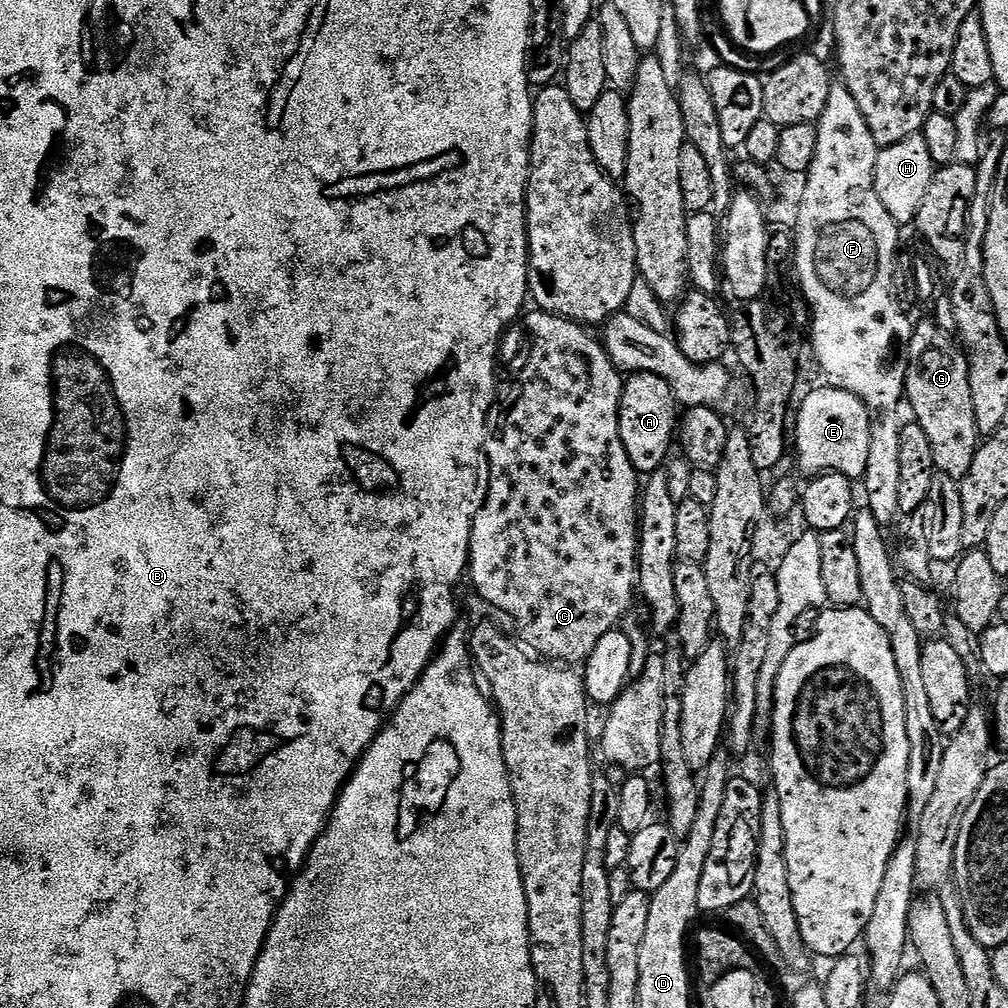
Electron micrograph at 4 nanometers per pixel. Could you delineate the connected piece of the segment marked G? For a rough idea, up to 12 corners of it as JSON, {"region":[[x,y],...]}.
{"region":[[928,318],[906,345],[906,404],[937,473],[974,466],[968,357]]}

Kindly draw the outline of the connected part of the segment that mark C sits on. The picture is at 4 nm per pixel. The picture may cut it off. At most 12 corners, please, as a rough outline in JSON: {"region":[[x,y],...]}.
{"region":[[530,312],[468,572],[576,666],[637,595],[621,369]]}

